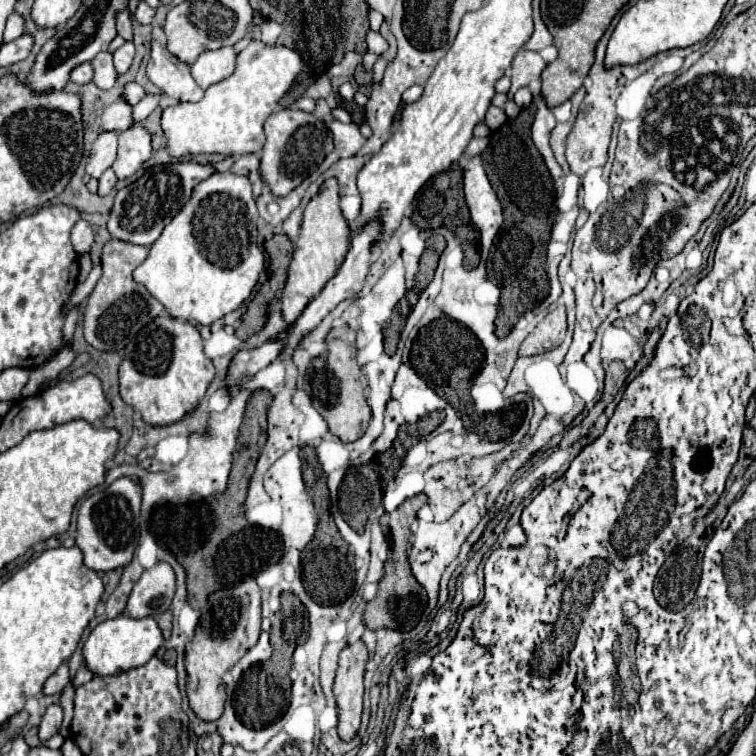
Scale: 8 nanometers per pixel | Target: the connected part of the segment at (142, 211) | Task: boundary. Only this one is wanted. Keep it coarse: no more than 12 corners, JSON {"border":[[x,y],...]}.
{"border":[[211,163],[147,169],[117,191],[109,233],[153,245],[215,173]]}

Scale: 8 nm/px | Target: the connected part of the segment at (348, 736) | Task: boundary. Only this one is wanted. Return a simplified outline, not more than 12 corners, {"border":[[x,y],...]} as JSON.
{"border":[[363,641],[339,655],[333,693],[339,737],[351,741],[361,727]]}

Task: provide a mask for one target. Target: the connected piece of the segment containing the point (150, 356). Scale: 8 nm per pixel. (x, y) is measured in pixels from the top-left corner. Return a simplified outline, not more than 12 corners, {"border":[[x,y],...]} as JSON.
{"border":[[157,317],[125,347],[123,401],[153,427],[189,415],[215,367],[197,327]]}

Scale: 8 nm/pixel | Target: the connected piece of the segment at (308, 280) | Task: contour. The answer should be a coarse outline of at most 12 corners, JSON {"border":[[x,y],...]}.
{"border":[[327,179],[305,209],[281,297],[293,325],[337,275],[351,229]]}

